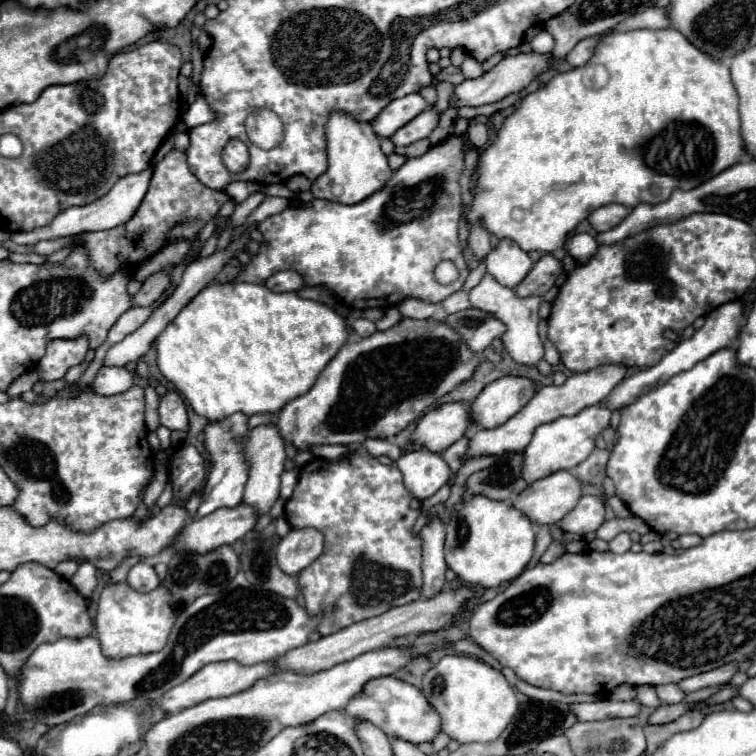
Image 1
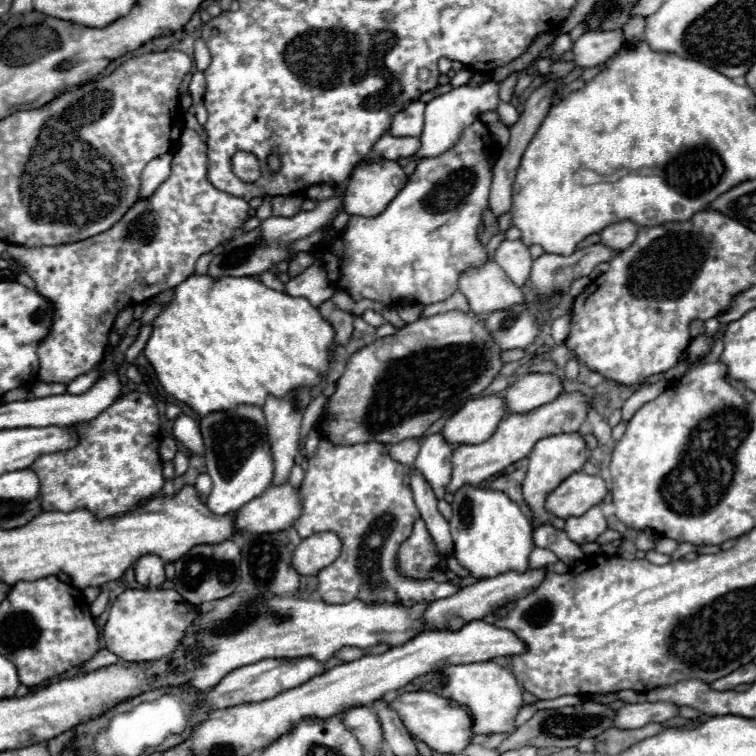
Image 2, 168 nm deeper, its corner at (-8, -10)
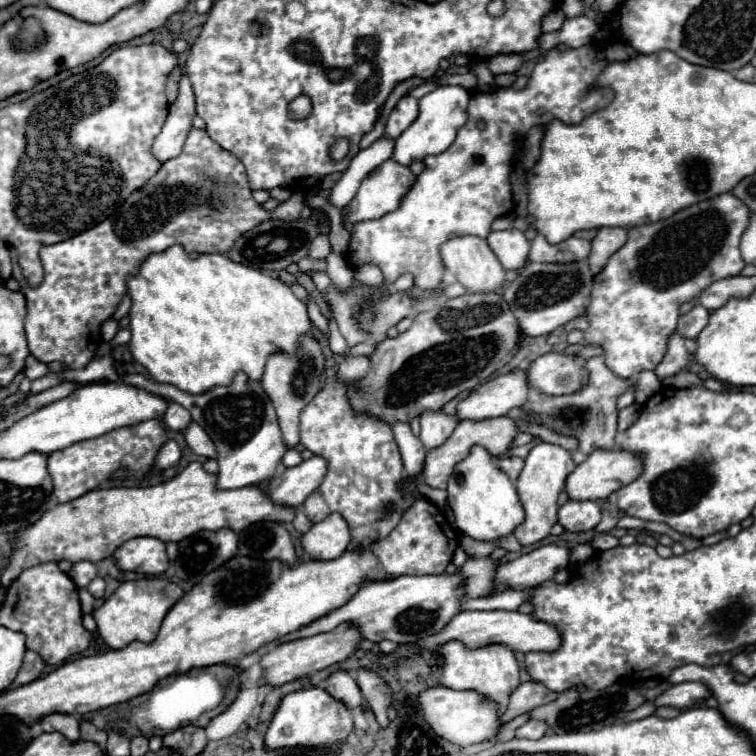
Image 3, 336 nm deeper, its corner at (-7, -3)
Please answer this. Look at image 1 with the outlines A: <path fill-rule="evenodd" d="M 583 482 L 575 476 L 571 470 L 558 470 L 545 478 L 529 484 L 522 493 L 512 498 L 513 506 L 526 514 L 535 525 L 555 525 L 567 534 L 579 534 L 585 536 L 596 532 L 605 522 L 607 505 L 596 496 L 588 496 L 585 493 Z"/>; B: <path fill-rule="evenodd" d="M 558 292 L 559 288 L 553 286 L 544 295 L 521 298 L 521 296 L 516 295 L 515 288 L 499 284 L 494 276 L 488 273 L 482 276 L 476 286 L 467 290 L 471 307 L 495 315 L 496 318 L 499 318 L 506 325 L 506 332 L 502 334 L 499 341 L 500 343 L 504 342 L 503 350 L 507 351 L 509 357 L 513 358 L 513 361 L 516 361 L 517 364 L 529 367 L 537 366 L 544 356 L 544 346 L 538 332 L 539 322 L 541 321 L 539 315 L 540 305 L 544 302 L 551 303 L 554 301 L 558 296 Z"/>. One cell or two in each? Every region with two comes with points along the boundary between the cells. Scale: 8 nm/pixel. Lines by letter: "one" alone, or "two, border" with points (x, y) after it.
A: two, border (585, 493), (570, 510), (556, 526)
B: one

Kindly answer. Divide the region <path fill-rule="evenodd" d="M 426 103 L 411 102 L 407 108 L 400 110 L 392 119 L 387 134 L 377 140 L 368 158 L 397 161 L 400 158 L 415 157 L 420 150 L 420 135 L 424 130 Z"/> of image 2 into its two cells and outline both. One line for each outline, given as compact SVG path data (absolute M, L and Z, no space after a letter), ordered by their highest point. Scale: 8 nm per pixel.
M411 102L407 108L400 110L392 119L388 133L397 137L420 137L424 130L424 114L426 103Z
M390 133L377 140L368 158L371 160L386 159L397 161L400 158L415 157L420 150L421 140L417 136L397 137Z

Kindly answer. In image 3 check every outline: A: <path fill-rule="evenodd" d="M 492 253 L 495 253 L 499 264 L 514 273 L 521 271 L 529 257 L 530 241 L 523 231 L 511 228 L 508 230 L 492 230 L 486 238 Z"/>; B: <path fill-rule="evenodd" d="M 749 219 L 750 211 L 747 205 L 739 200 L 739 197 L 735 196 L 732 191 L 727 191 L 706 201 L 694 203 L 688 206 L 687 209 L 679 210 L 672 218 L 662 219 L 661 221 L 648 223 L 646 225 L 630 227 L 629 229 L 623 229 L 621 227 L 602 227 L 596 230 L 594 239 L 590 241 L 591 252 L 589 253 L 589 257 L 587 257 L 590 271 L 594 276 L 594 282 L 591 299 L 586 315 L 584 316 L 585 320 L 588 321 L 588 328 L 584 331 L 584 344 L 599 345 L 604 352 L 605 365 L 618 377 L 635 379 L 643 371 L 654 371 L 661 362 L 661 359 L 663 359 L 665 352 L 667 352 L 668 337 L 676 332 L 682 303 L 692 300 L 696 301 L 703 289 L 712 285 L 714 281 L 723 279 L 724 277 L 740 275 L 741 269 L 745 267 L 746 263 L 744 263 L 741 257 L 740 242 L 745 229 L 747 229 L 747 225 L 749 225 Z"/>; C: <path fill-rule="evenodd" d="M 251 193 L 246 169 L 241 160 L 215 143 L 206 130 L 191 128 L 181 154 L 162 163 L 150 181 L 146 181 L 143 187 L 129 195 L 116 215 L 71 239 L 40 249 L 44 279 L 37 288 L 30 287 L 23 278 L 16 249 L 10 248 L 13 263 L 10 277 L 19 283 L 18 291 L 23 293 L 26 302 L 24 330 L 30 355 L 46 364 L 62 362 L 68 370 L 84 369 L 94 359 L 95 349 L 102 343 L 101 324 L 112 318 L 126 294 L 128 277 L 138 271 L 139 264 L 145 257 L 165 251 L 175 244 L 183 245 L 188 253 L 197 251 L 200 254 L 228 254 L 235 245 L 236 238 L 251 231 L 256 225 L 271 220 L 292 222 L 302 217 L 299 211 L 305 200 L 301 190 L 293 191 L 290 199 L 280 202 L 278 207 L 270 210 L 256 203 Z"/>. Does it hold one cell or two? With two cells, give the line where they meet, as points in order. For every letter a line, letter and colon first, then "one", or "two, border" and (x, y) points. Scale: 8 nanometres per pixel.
A: one
B: two, border (628, 229), (625, 242), (594, 276)
C: one

